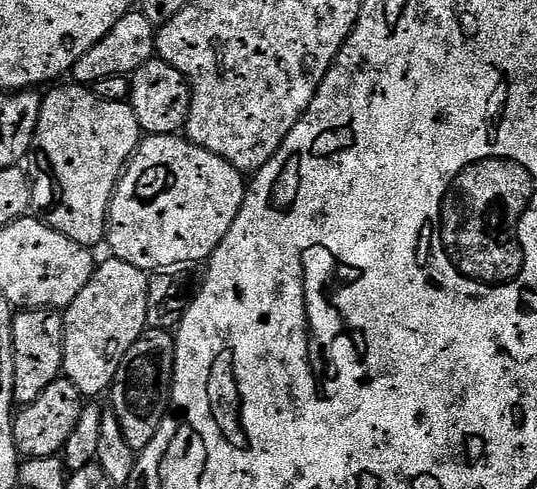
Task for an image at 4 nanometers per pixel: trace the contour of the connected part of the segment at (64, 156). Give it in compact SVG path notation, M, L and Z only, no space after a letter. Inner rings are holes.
M82 84L70 86L55 85L47 98L41 99L38 107L38 123L34 129L34 139L24 159L26 177L30 180L30 205L33 213L47 222L56 232L76 240L76 244L97 247L106 231L106 211L110 196L114 192L126 163L130 161L144 131L138 127L136 112L132 112L129 101L113 102L93 94L93 89Z

